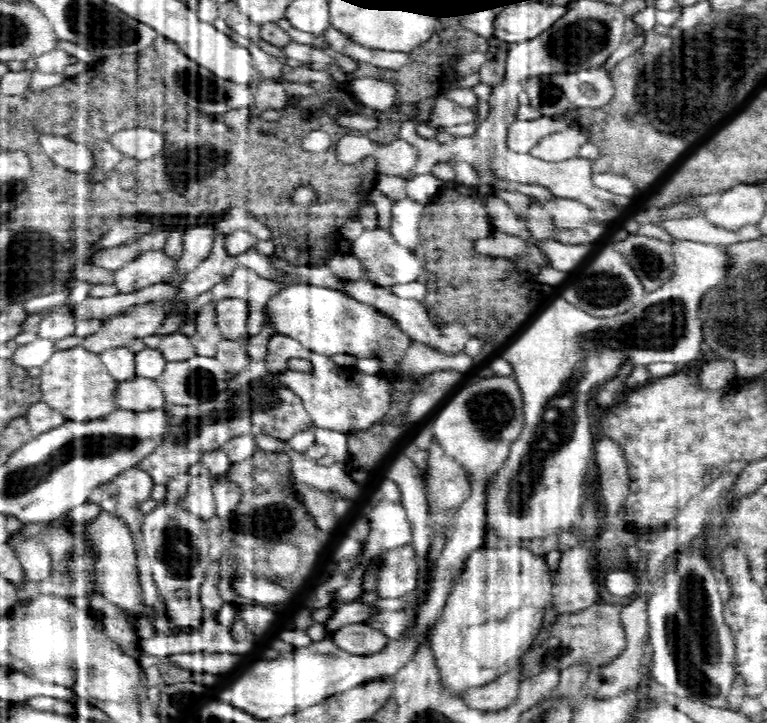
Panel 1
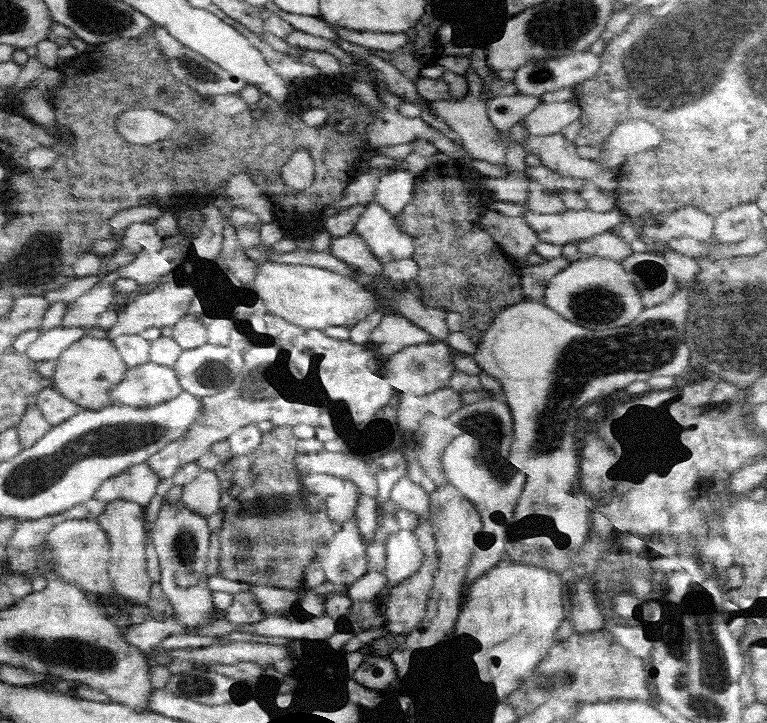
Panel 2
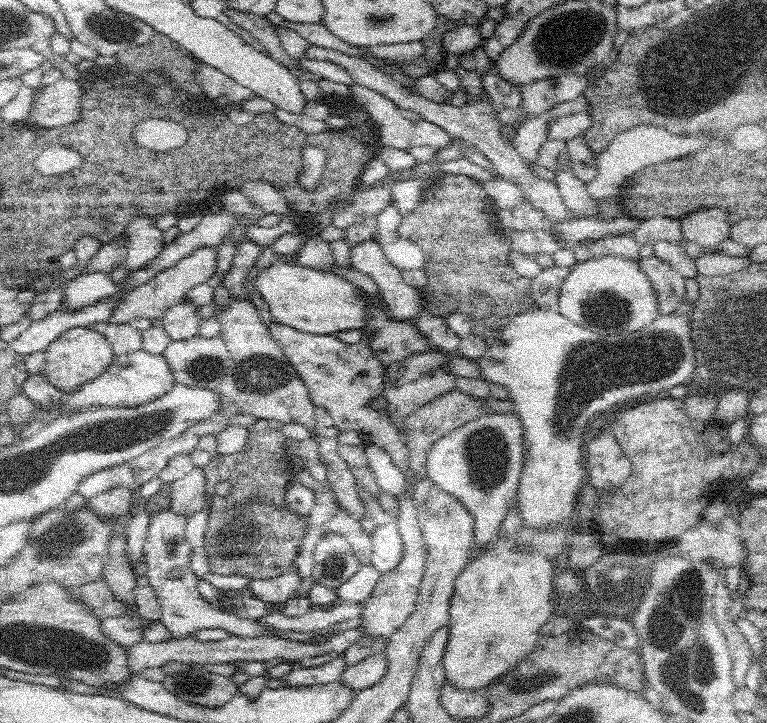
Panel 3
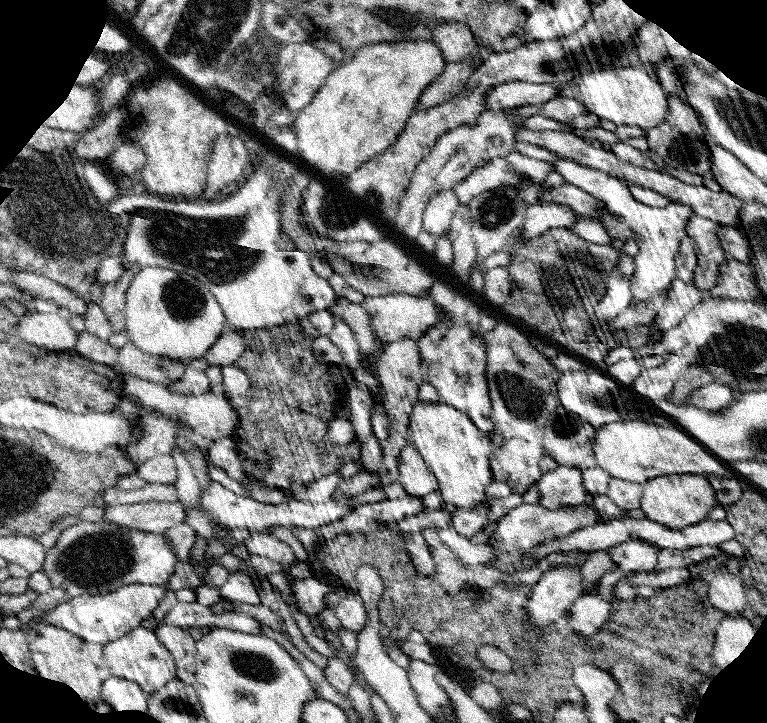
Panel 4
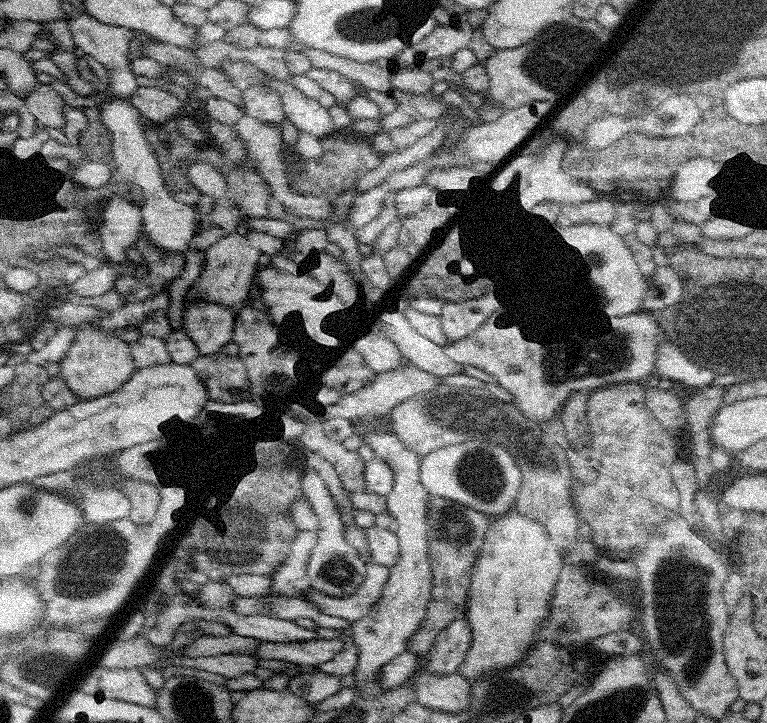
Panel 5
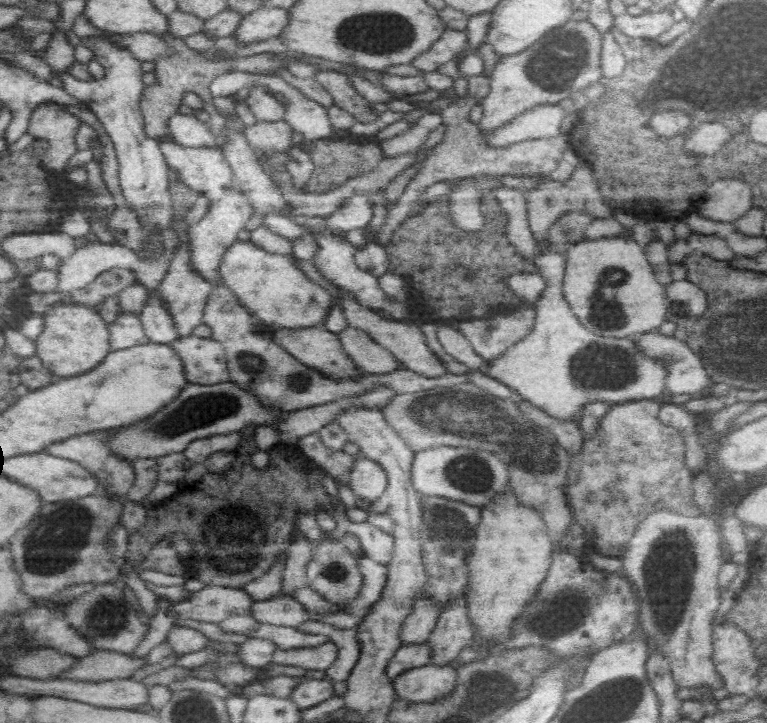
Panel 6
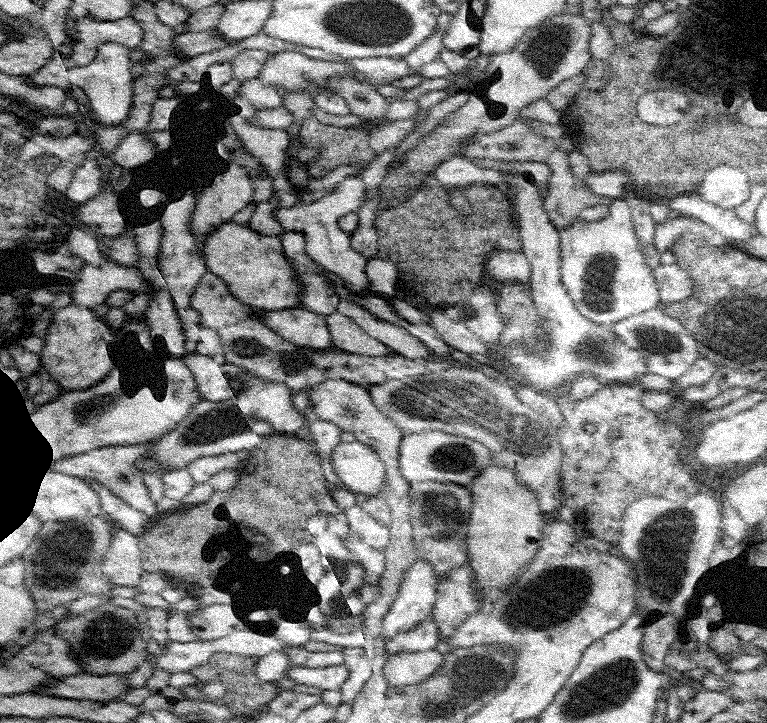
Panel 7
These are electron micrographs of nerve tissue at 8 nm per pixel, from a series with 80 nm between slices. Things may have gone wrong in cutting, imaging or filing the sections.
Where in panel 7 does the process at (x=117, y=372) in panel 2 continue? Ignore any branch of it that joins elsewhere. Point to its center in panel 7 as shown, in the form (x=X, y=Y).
(x=80, y=353)

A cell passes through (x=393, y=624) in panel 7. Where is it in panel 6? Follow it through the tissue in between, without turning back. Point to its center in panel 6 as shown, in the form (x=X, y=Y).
(x=417, y=628)

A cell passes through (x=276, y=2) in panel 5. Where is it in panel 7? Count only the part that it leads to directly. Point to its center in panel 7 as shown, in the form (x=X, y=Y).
(x=245, y=17)

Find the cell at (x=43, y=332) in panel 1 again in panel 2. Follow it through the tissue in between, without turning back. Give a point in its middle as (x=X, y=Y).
(x=83, y=313)

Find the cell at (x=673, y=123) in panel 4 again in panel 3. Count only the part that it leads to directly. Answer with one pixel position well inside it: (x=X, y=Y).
(x=192, y=683)

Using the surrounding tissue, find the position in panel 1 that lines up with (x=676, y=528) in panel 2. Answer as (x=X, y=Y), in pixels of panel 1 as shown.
(x=691, y=519)

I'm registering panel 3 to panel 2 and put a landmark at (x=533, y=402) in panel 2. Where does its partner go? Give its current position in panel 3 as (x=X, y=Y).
(x=544, y=408)

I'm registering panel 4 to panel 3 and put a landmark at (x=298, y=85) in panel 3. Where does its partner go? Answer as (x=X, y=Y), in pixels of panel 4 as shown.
(x=352, y=646)

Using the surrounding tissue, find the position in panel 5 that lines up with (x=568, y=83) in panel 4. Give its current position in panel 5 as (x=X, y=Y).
(x=331, y=705)

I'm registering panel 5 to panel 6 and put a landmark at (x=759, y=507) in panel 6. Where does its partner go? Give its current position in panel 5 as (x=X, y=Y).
(x=741, y=494)

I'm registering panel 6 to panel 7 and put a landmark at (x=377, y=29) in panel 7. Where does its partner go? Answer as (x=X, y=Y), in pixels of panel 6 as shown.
(x=384, y=45)

